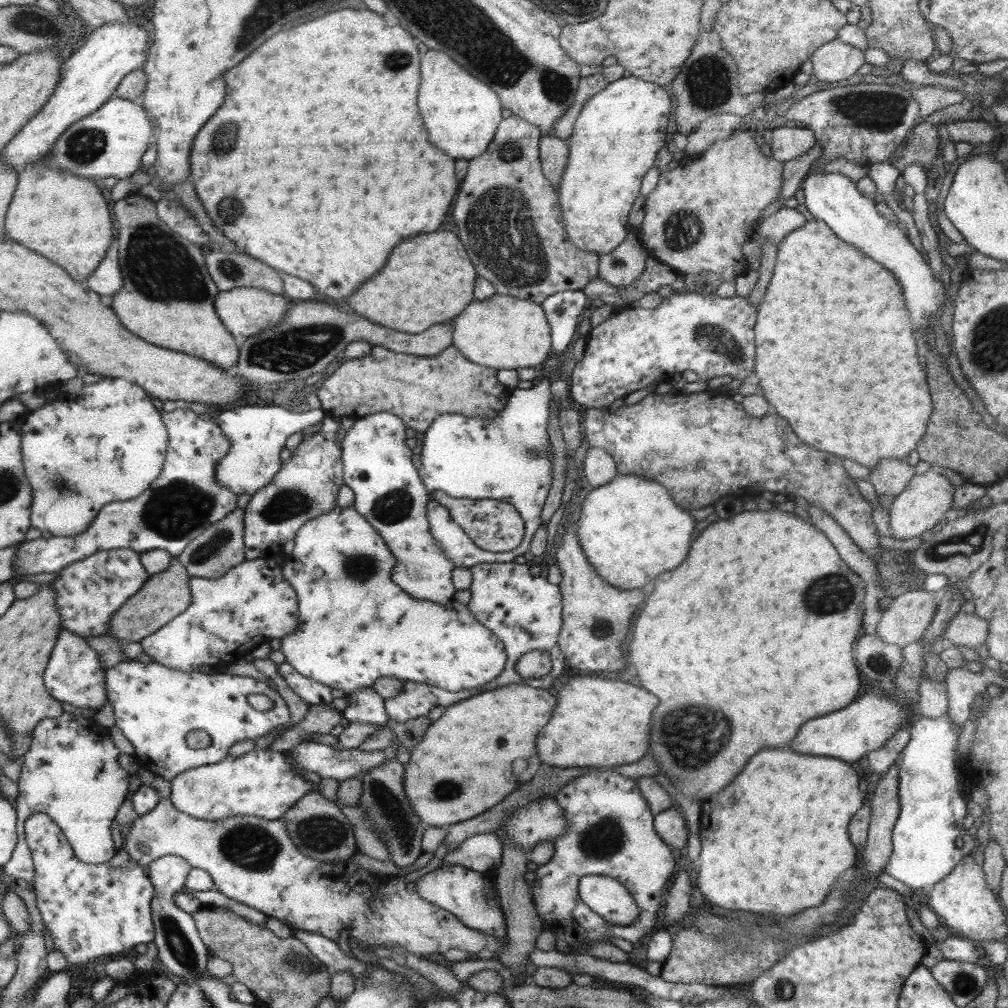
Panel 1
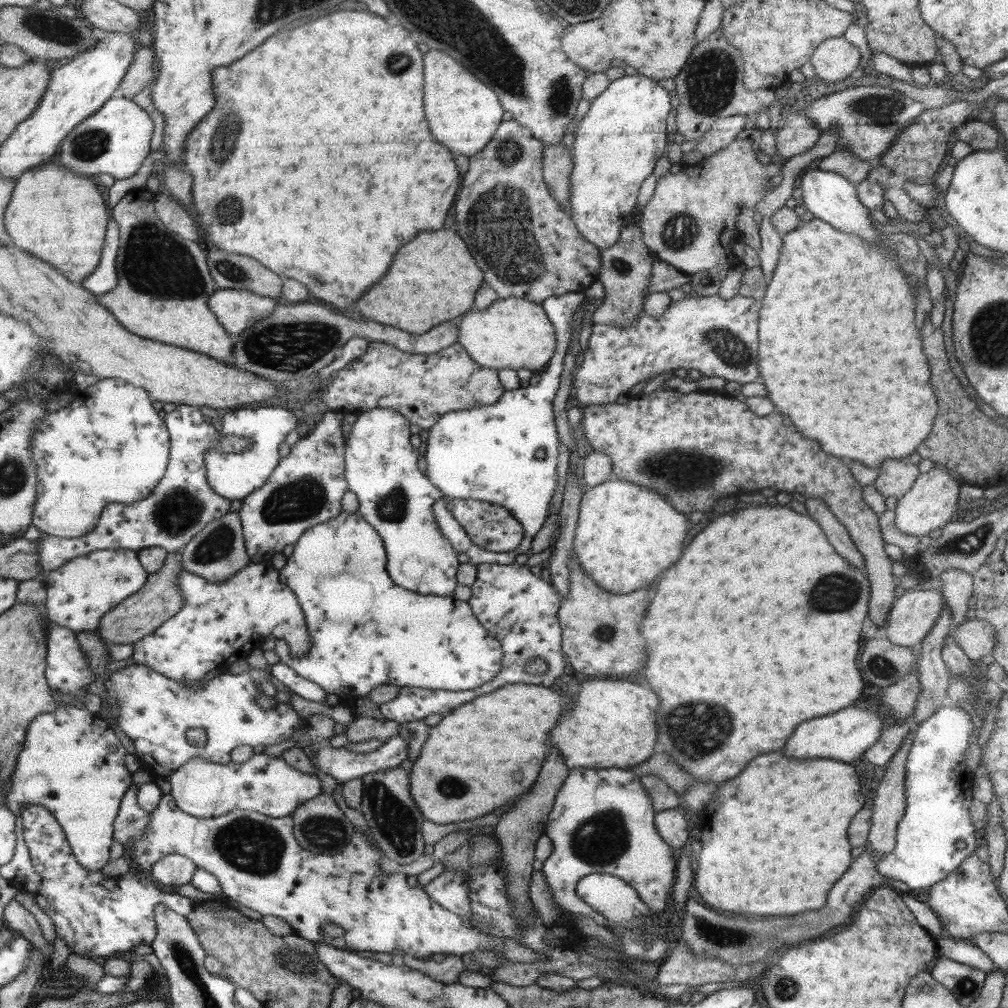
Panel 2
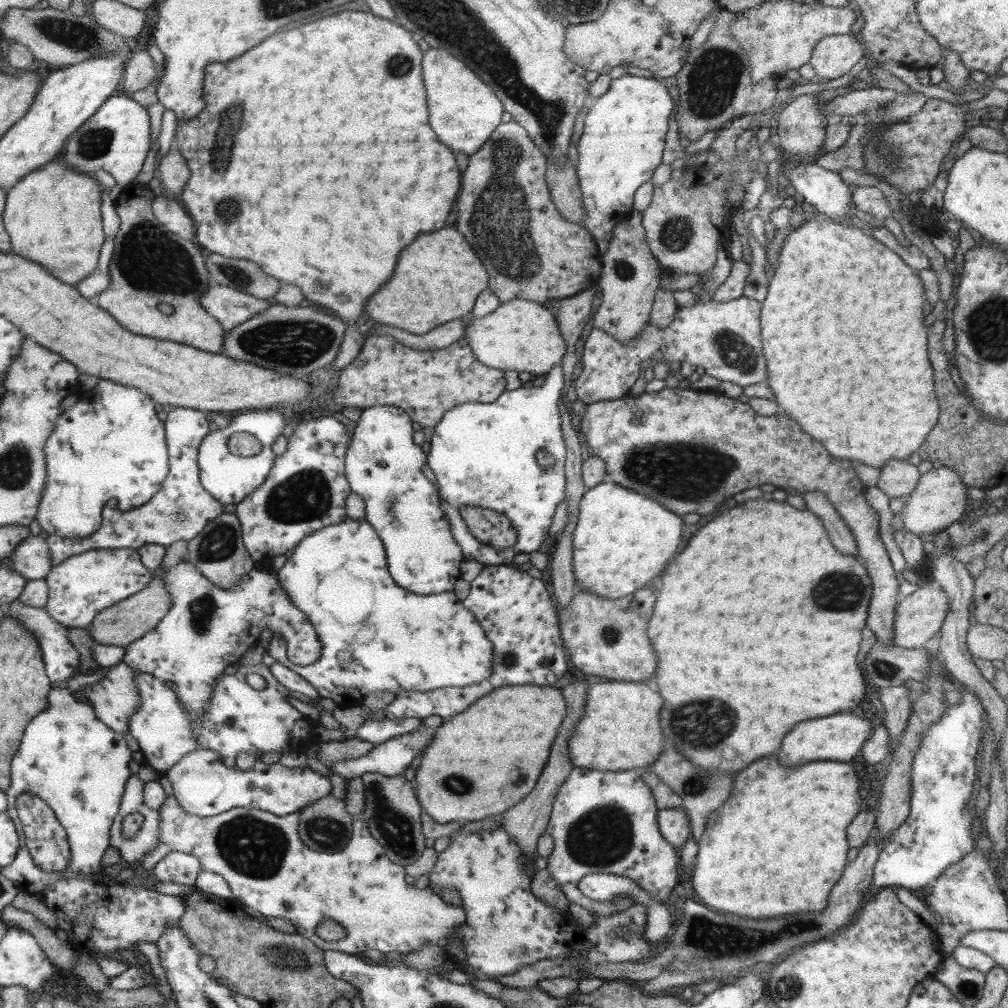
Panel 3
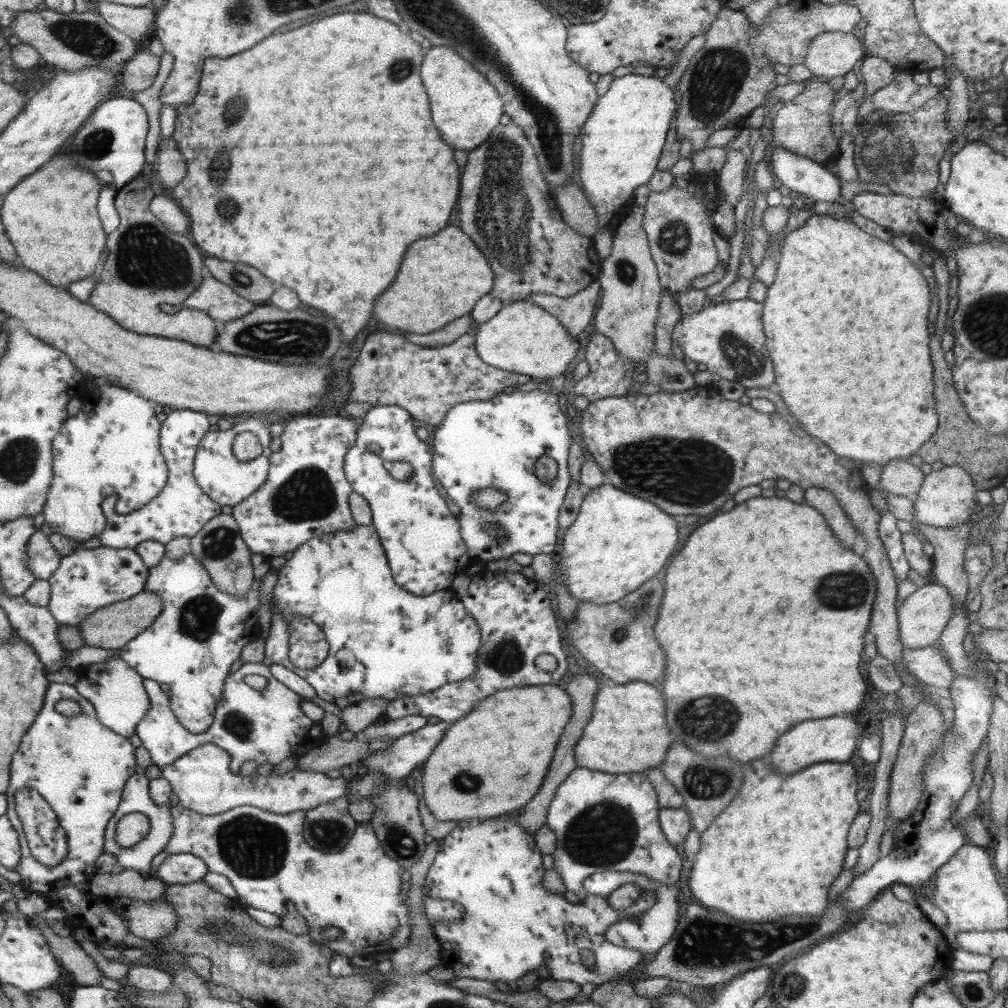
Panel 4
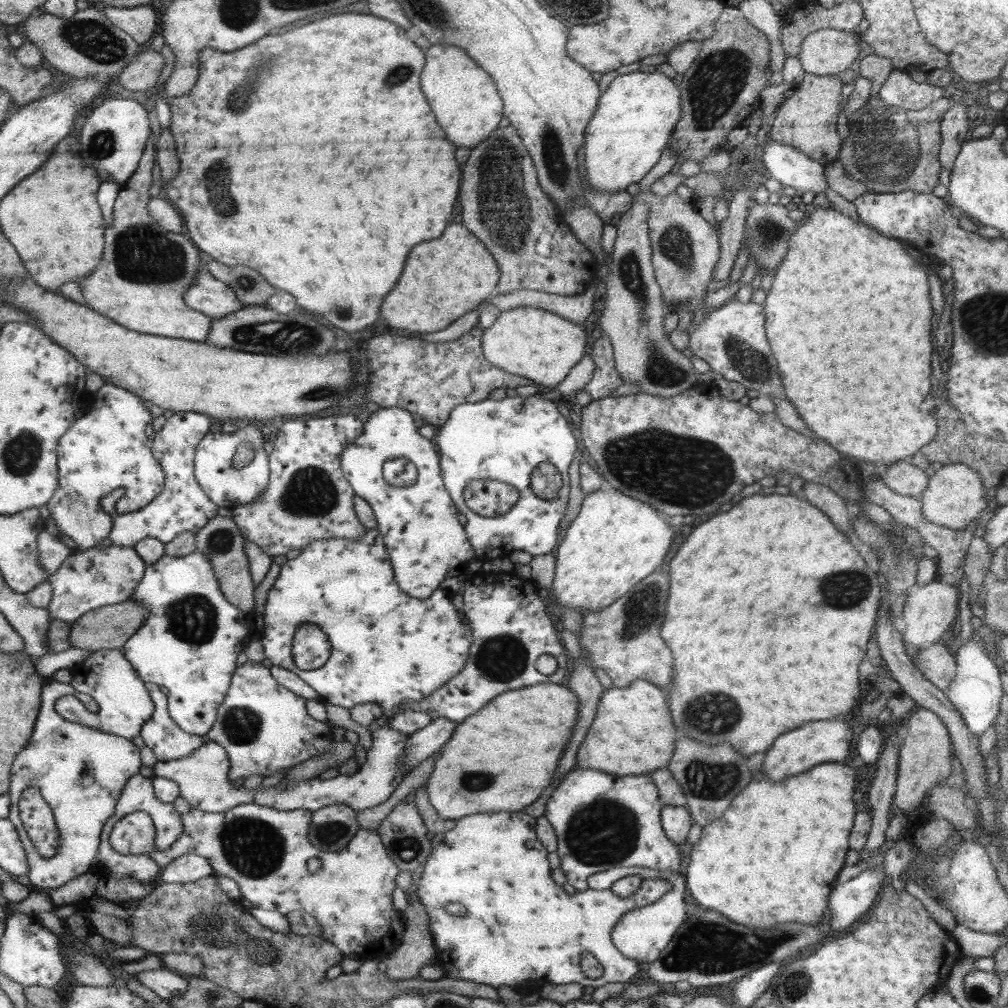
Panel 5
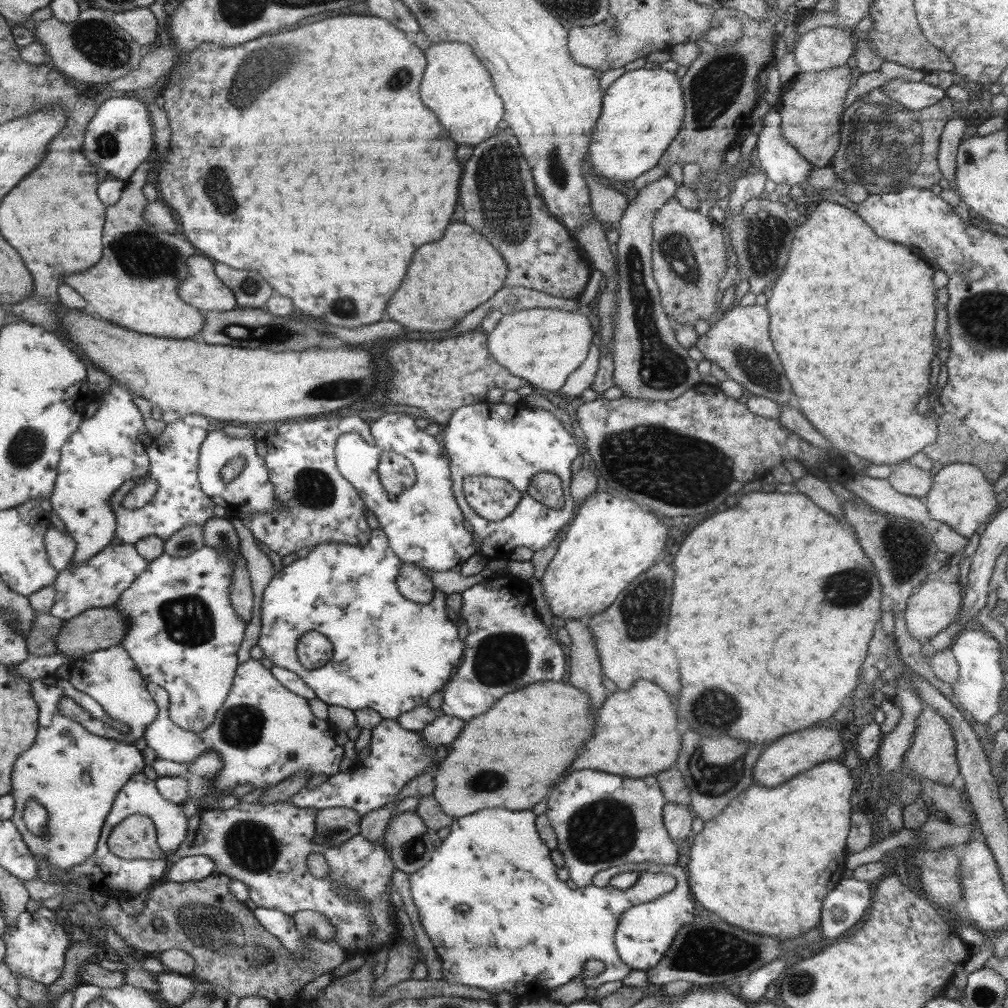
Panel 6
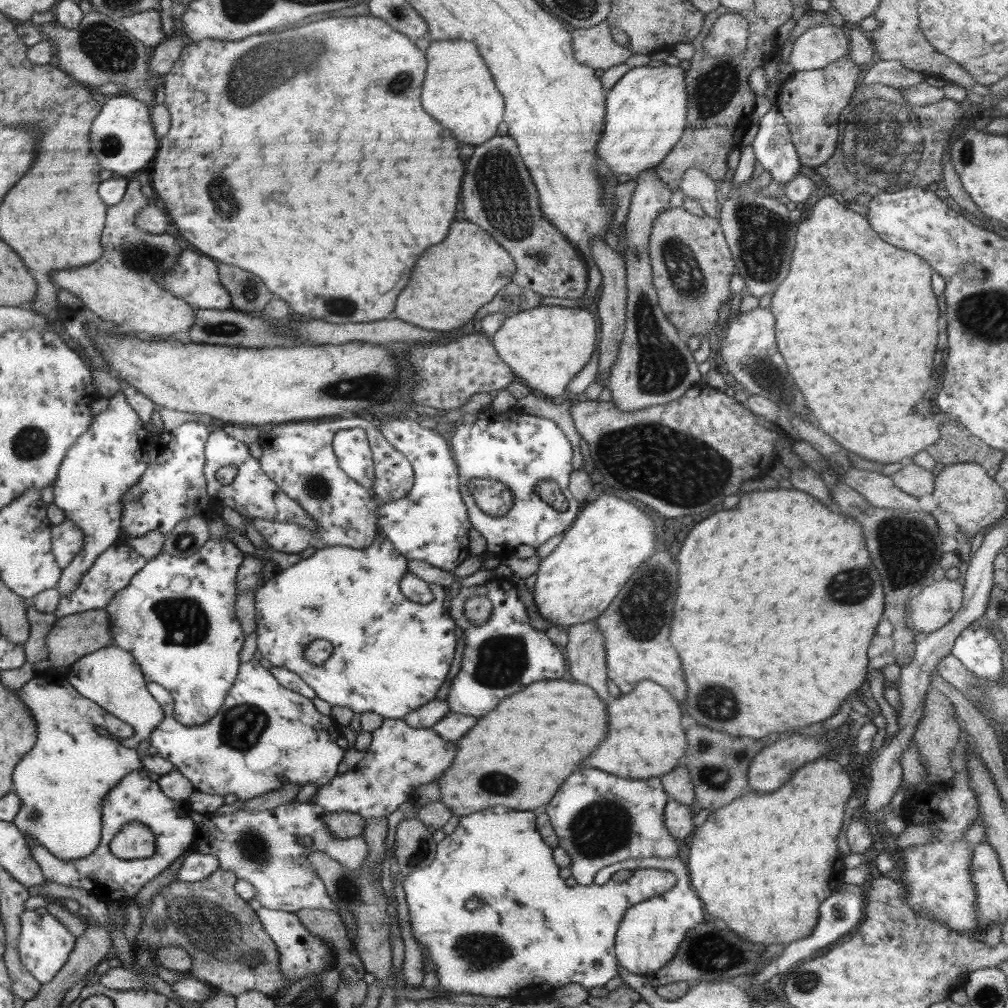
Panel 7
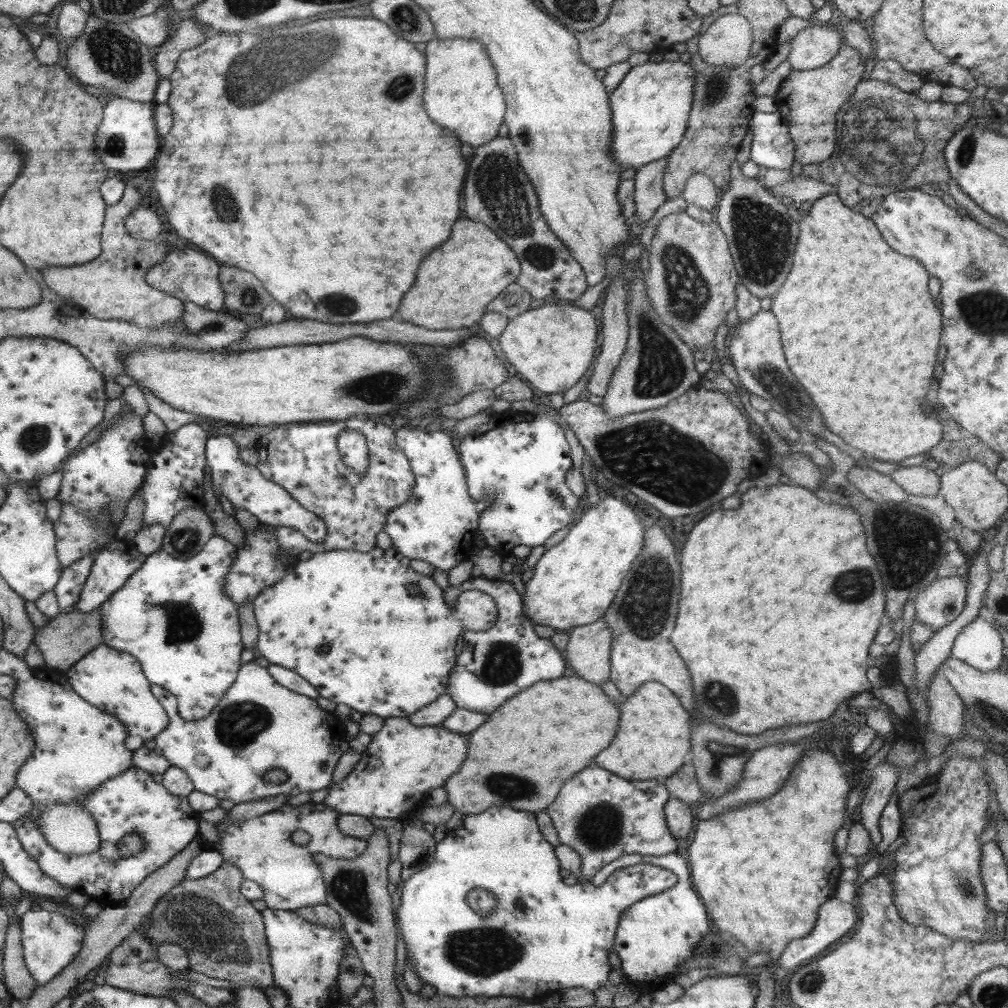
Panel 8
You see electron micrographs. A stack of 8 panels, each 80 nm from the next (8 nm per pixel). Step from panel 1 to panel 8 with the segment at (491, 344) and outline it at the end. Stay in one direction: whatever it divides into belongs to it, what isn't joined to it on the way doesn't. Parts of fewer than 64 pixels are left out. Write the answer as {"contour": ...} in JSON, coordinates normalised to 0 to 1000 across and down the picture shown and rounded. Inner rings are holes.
{"contour":[[[545,301],[506,315],[490,339],[493,348],[505,362],[535,391],[561,389],[579,373],[593,349],[593,321],[585,309],[571,303]]]}

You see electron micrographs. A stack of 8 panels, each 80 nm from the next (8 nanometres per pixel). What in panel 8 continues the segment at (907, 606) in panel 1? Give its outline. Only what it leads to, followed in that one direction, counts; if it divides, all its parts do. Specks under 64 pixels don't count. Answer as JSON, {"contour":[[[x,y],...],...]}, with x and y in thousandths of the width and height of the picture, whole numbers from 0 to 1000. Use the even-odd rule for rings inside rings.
{"contour":[[[956,572],[931,573],[907,591],[909,614],[928,626],[942,619],[956,605],[958,585]]]}

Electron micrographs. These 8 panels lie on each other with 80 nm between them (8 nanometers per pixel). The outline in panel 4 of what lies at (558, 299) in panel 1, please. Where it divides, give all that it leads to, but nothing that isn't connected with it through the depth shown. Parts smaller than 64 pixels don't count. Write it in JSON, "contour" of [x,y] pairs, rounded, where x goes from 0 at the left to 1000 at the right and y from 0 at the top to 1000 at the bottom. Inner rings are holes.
{"contour":[[[555,371],[546,377],[548,388],[514,388],[506,391],[496,390],[483,398],[464,398],[451,401],[436,420],[431,429],[431,445],[429,446],[430,472],[437,476],[442,485],[442,490],[456,504],[456,511],[452,513],[456,534],[464,544],[464,558],[482,560],[497,554],[506,554],[511,549],[525,551],[548,550],[552,551],[555,543],[555,506],[559,501],[563,483],[566,479],[563,453],[566,433],[562,422],[559,393],[557,387],[562,379],[562,373]],[[536,452],[546,452],[554,459],[552,475],[548,479],[536,477],[530,469],[530,459]],[[491,482],[503,490],[503,497],[493,504],[478,504],[467,497],[471,486]],[[484,519],[494,519],[496,525],[502,529],[502,538],[495,538],[482,528]]]}

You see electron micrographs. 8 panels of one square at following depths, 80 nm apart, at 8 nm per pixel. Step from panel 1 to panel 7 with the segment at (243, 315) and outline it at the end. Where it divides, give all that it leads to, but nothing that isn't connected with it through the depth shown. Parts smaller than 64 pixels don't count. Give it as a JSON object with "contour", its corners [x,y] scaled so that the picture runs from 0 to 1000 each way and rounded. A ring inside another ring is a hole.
{"contour":[[[190,245],[177,253],[176,261],[156,281],[191,305],[214,308],[229,306],[229,294],[217,277],[216,260],[198,250],[190,250]]]}

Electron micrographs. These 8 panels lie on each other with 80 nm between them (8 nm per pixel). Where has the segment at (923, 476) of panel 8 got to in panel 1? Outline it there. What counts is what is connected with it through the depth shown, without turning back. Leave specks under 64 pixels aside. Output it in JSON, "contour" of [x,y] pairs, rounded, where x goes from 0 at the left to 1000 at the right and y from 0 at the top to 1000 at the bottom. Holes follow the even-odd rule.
{"contour":[[[875,455],[864,465],[862,477],[872,491],[889,493],[907,471],[907,463],[898,456]]]}

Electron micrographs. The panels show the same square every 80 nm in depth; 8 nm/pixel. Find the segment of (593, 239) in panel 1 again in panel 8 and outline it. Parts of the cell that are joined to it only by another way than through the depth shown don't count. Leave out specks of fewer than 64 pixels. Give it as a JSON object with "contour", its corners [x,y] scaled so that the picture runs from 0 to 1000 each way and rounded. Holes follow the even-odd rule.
{"contour":[[[657,61],[633,63],[621,73],[604,94],[608,117],[606,150],[613,167],[633,169],[640,163],[663,156],[674,144],[682,128],[687,92],[689,85],[688,67],[684,63]]]}

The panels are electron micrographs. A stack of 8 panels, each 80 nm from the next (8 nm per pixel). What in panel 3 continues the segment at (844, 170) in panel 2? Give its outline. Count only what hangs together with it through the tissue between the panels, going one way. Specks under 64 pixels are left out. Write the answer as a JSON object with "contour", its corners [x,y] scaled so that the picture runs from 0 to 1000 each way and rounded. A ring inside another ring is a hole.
{"contour":[[[858,113],[846,116],[846,125],[841,132],[839,141],[829,149],[820,151],[811,158],[811,164],[833,173],[834,169],[843,166],[852,173],[859,172],[858,160],[855,157],[854,139],[860,135],[858,124],[860,116]]]}

